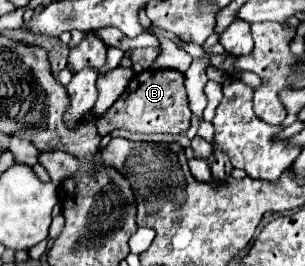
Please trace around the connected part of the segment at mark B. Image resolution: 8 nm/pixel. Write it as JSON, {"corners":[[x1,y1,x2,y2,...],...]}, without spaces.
{"corners":[[153,70,135,74,129,82,129,88,119,96,119,100,95,120,99,134,105,136,115,128,147,134,183,134,191,126,191,110,185,92,185,78,177,70]]}

